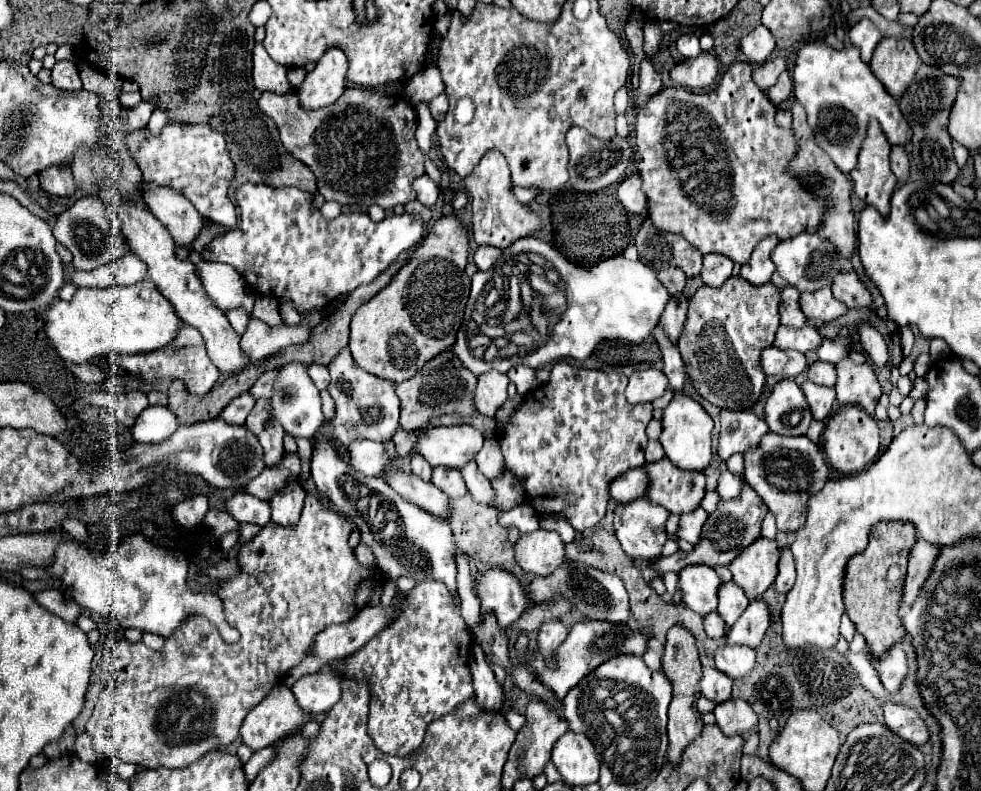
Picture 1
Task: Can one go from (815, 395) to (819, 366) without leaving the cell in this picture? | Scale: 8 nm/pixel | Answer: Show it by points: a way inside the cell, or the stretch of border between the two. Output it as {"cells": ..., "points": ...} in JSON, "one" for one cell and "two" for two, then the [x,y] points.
{"cells":"two","points":[[805,378],[807,380],[812,381],[812,383],[817,383],[818,385],[824,387],[835,387]]}

